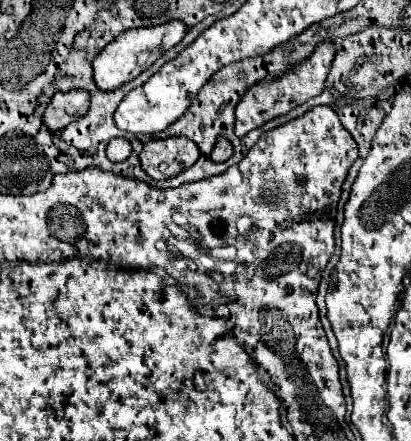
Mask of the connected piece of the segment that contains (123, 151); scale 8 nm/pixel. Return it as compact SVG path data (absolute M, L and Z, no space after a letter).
M113 138L107 144L107 158L111 162L125 162L131 154L131 142L127 138Z

